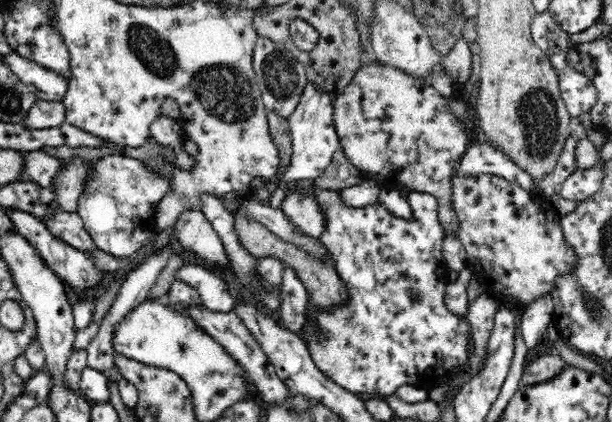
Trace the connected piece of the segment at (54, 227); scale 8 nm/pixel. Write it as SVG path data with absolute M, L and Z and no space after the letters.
M60 210L42 220L54 237L62 239L87 255L90 255L91 249L96 246L83 224L83 219L77 213Z

